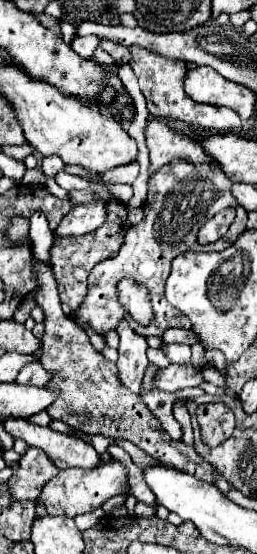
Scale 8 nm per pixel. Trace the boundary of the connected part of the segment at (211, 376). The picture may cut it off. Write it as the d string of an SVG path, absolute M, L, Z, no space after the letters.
M208 364L208 368L202 368L202 376L204 376L204 380L206 380L206 382L212 382L214 386L228 388L228 386L226 386L226 380L222 378L222 374L220 374L214 366L210 366L210 364Z

